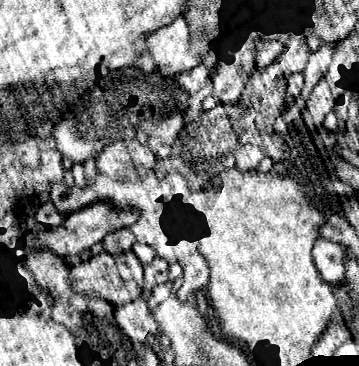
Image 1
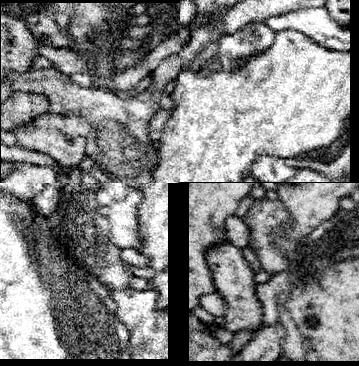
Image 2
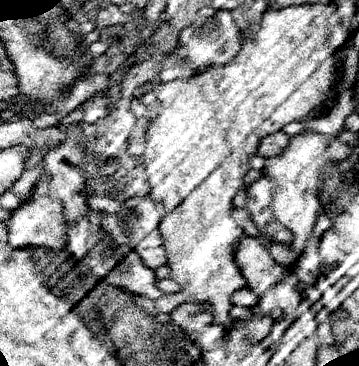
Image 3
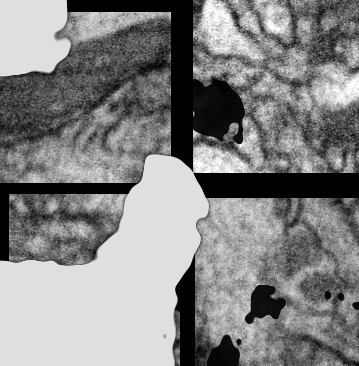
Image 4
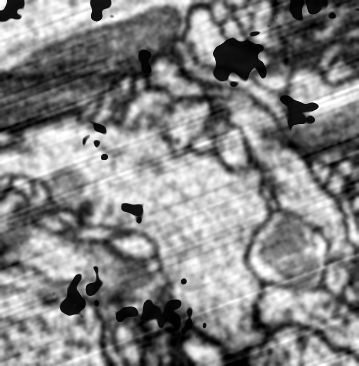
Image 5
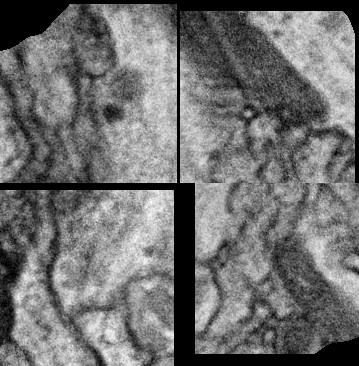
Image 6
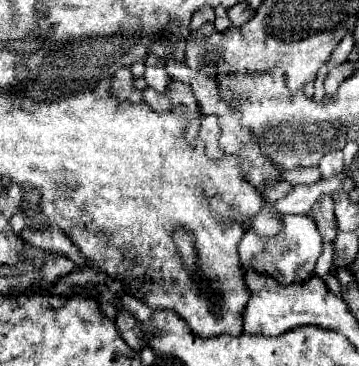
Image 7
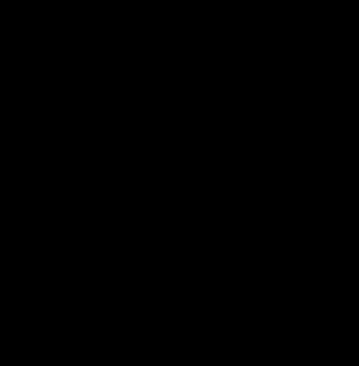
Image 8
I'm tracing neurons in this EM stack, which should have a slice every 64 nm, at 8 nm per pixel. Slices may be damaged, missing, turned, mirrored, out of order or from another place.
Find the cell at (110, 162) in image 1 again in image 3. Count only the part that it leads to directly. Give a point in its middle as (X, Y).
(139, 215)

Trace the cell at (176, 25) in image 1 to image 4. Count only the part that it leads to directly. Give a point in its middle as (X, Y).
(217, 31)

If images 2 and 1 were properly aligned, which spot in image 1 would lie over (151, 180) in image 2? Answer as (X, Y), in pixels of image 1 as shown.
(180, 167)

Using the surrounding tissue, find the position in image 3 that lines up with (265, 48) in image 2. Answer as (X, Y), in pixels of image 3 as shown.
(223, 26)

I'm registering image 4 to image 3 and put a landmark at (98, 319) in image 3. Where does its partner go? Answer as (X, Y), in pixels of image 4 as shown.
(79, 66)

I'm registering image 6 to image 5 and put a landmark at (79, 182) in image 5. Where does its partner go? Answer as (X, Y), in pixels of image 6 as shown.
(133, 96)

